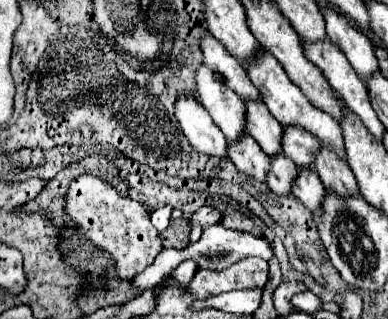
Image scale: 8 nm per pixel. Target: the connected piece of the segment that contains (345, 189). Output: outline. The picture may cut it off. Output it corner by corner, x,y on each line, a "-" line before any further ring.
320,145
314,167
316,173
320,175
320,181
326,185
326,189
332,189
342,197
358,193
358,185
352,171
348,169
348,163
340,159
332,147

